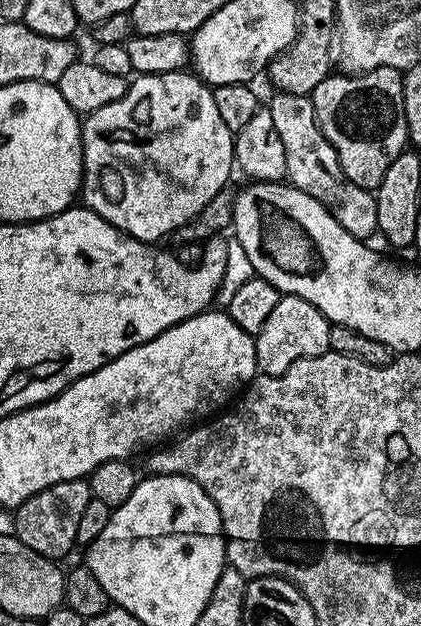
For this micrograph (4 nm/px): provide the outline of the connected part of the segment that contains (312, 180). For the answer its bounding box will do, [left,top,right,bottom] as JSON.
[267,91,377,239]

